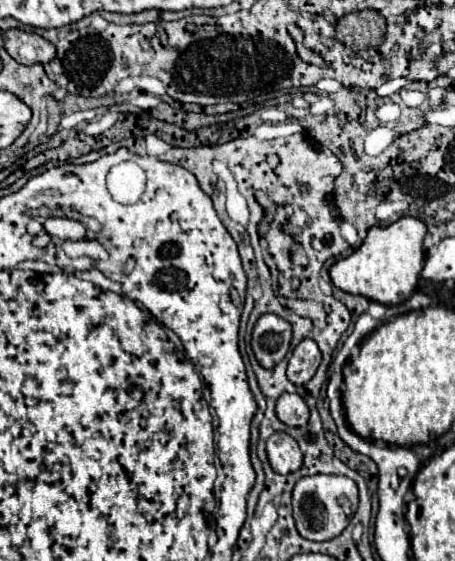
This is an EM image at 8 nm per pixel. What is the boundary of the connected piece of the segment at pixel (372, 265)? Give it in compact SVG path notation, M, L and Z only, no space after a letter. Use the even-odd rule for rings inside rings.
M403 216L389 226L371 226L363 244L353 254L337 260L329 268L331 282L349 294L361 294L385 306L407 300L415 290L425 264L425 232L425 224L413 216Z

